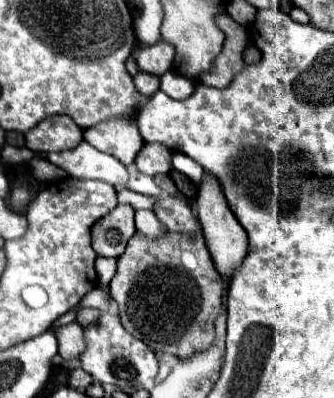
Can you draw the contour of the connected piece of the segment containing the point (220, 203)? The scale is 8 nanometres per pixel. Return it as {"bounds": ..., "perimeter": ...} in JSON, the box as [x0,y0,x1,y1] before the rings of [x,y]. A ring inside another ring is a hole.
{"bounds":[197,173,247,279],"perimeter":[[[209,173],[203,177],[203,181],[199,183],[199,189],[197,189],[197,217],[199,217],[199,223],[203,227],[205,243],[207,243],[207,249],[213,257],[213,263],[215,263],[217,271],[225,279],[231,279],[233,271],[239,267],[239,263],[247,255],[247,233],[239,225],[233,211],[229,209],[227,199],[221,191],[221,183],[217,183],[217,177],[213,177]]]}

